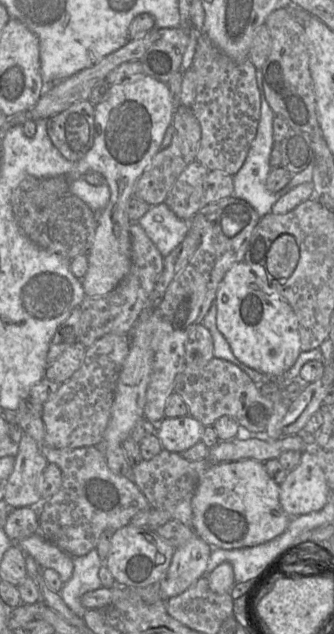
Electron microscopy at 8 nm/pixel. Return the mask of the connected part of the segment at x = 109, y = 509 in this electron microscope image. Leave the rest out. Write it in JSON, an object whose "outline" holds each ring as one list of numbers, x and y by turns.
{"outline":[[17,410,16,421,24,433,38,442,48,463,56,464,62,472,59,491,38,506,39,532,72,557,94,549,104,530,126,526,138,512,152,508,130,476,117,475,109,469,102,448,53,448,44,443,46,431,41,416]]}

